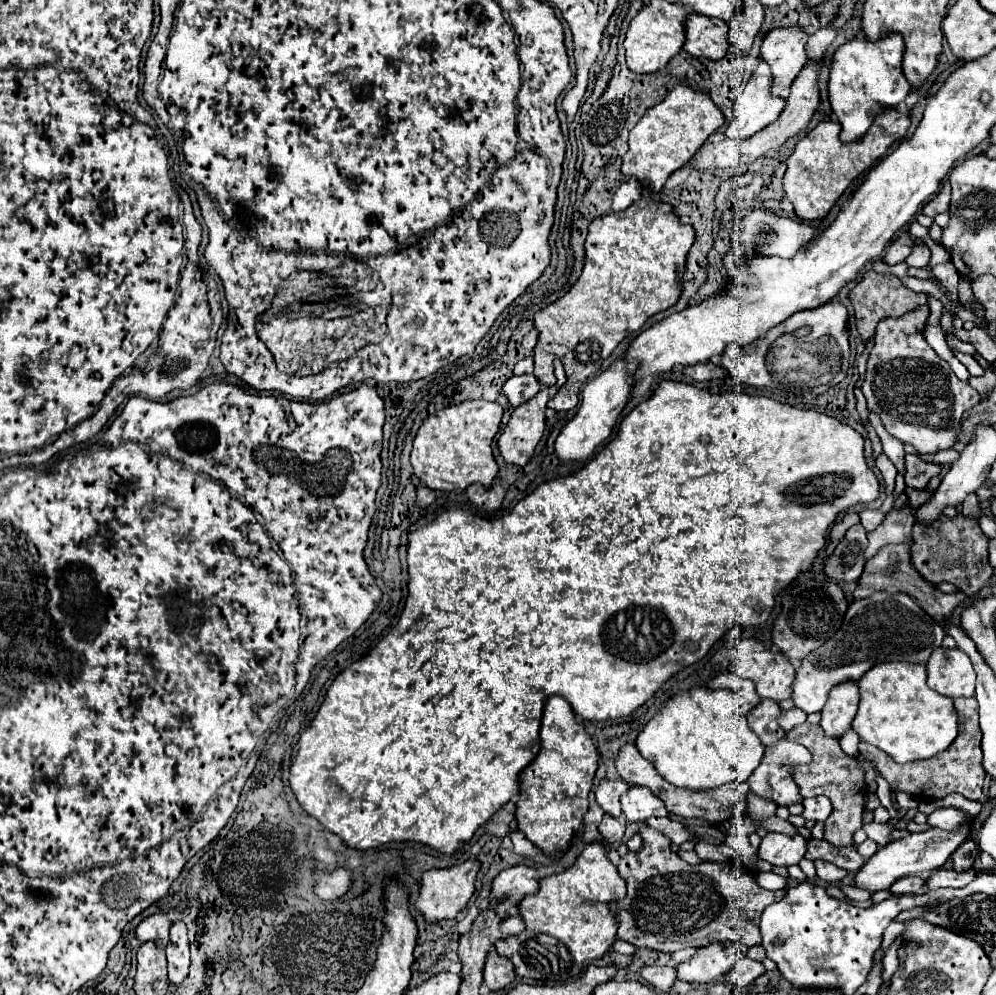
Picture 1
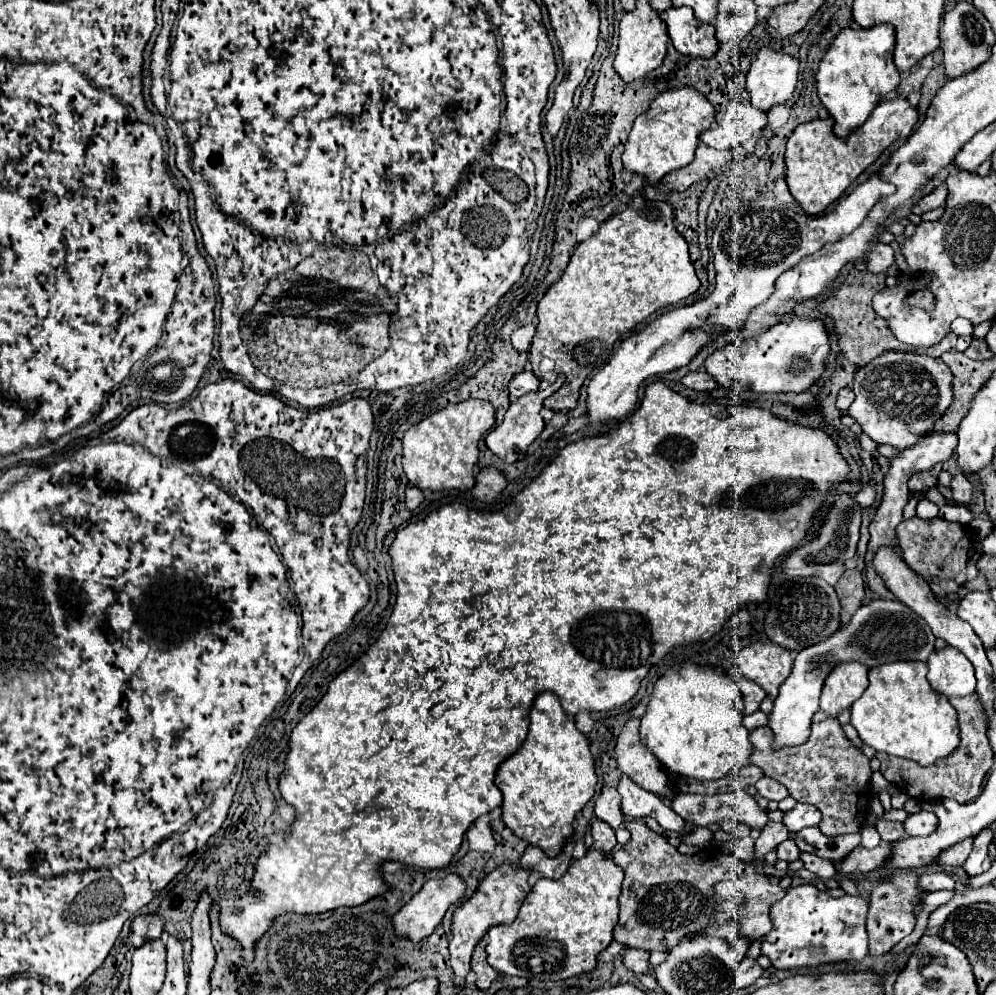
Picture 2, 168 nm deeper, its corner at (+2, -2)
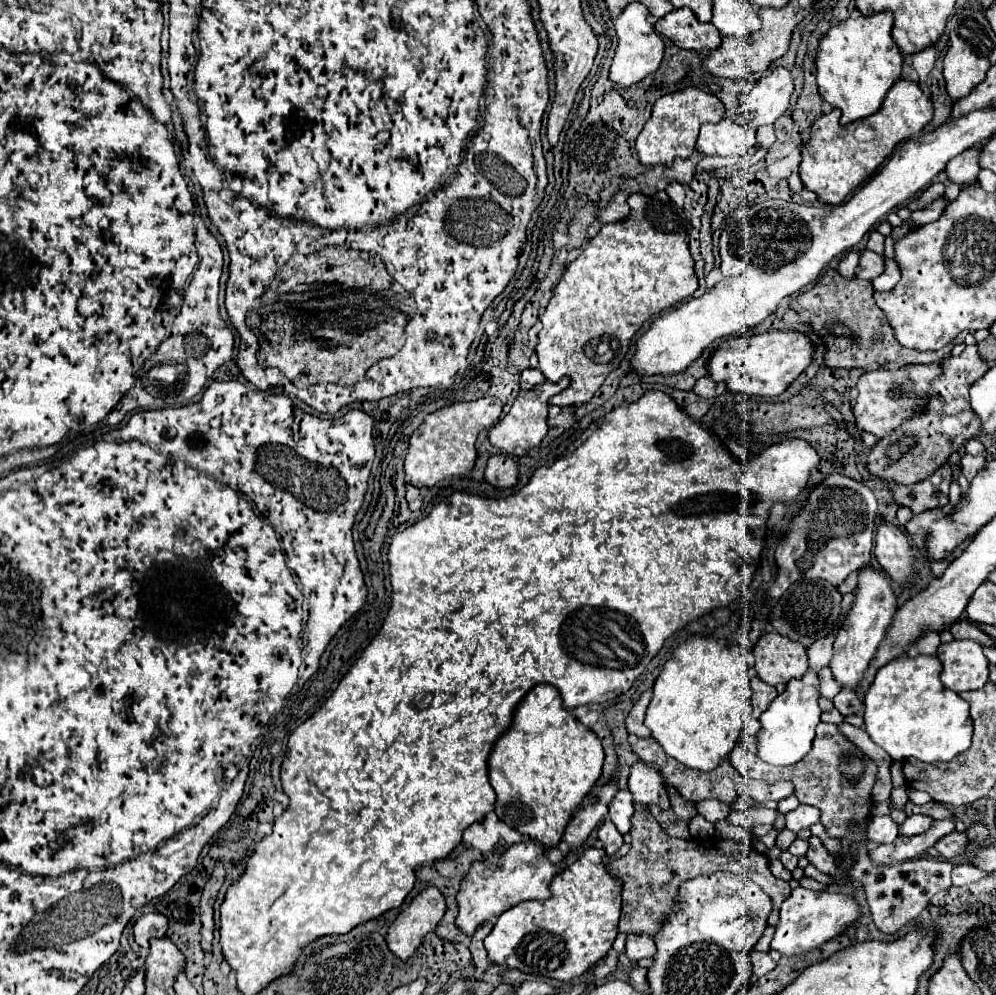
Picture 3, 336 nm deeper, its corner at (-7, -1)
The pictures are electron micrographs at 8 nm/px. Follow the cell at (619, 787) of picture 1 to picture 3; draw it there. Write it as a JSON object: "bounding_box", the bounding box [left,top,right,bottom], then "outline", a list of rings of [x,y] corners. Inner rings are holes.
{"bounding_box":[607,790,635,834],"outline":[[[619,790],[615,798],[609,802],[609,814],[607,818],[617,826],[621,834],[627,834],[631,828],[631,814],[635,812],[633,808],[633,796],[629,790]]]}

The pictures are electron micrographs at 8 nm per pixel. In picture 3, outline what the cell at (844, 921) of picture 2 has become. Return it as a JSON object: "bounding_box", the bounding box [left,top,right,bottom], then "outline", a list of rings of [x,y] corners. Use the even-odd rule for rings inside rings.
{"bounding_box":[771,886,861,956],"outline":[[[797,886],[791,890],[791,896],[781,904],[779,922],[775,926],[771,948],[785,956],[795,956],[819,948],[827,940],[839,936],[849,924],[857,922],[859,912],[861,908],[851,896],[833,894],[827,890],[807,890],[803,886]]]}

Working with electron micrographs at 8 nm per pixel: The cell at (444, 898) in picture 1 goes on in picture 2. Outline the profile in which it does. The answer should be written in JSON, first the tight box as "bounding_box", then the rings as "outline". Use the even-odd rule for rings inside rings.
{"bounding_box":[394,873,466,943],"outline":[[[450,873],[450,875],[446,875],[444,879],[426,881],[426,883],[422,885],[422,889],[394,915],[396,933],[410,937],[410,941],[414,941],[414,943],[418,943],[418,941],[422,941],[424,937],[432,935],[434,929],[440,925],[442,917],[446,915],[448,907],[454,905],[458,899],[462,899],[464,891],[466,891],[466,883],[464,883],[464,879],[462,879],[460,875],[456,875],[456,873]]]}

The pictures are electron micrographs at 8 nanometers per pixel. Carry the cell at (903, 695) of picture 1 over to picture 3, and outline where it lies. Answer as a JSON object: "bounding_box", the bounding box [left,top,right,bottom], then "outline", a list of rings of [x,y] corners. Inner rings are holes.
{"bounding_box":[865,656,973,762],"outline":[[[901,656],[877,670],[871,688],[867,690],[865,704],[865,730],[871,740],[881,746],[893,760],[917,758],[923,762],[949,762],[957,754],[965,752],[971,746],[973,724],[969,716],[969,702],[965,702],[953,690],[947,690],[941,680],[941,662],[937,656]]]}

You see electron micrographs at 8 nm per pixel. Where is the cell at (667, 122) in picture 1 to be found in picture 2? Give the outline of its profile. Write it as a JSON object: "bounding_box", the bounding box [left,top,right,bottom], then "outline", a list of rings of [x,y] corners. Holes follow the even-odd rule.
{"bounding_box":[622,87,716,185],"outline":[[[694,87],[668,89],[660,93],[652,101],[650,109],[636,117],[634,121],[632,133],[626,141],[626,149],[622,153],[624,169],[630,173],[644,175],[650,185],[656,185],[670,171],[690,165],[694,151],[700,143],[700,133],[712,127],[714,115],[716,115],[714,105]]]}

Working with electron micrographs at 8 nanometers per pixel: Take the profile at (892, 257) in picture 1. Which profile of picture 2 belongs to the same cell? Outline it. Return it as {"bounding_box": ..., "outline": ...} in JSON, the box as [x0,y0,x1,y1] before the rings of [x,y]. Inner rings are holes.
{"bounding_box":[866,241,894,273],"outline":[[[880,241],[872,247],[872,251],[866,257],[868,271],[872,271],[872,273],[886,273],[886,269],[892,263],[894,263],[894,249],[886,243],[880,243]]]}

